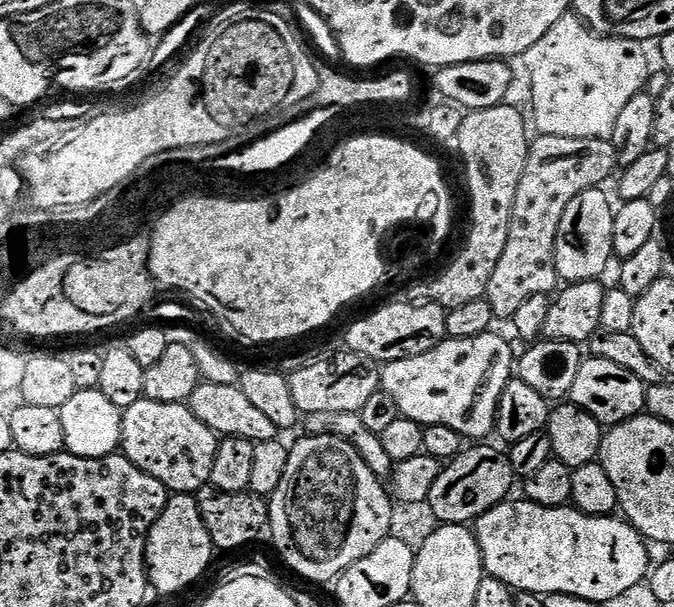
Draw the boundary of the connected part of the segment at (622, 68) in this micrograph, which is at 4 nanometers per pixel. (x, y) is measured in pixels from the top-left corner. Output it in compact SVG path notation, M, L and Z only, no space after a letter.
M570 10L562 18L558 18L558 22L554 22L554 26L550 26L550 30L546 30L546 34L542 34L542 38L534 46L530 46L530 50L526 53L526 61L528 60L528 72L532 75L532 116L530 112L530 120L534 125L535 131L541 136L553 136L554 138L598 138L599 140L607 140L617 135L616 127L618 126L618 114L622 114L626 102L630 102L630 98L634 98L634 94L645 91L648 80L648 52L643 43L638 40L624 40L621 36L601 36L593 28L588 27L575 11Z

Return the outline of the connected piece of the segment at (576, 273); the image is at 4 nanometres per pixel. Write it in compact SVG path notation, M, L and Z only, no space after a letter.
M603 187L582 190L582 194L578 194L578 198L574 198L562 214L554 246L554 262L561 281L577 284L583 280L600 280L608 268L608 263L614 260L612 243L616 214L614 204L608 201L604 191Z

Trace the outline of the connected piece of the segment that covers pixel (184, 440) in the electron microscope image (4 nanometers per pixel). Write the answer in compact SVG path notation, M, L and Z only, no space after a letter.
M150 399L134 402L134 406L123 409L122 454L134 466L138 466L150 478L158 478L172 494L194 494L211 481L214 458L218 454L220 440L215 432L194 418L187 403L167 404Z

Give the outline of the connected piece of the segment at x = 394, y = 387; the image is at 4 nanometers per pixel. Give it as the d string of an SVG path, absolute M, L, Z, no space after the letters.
M498 332L478 334L478 338L449 338L426 354L385 364L380 374L381 389L398 402L403 419L425 426L450 426L461 438L483 441L493 435L502 390L514 376L511 346Z

